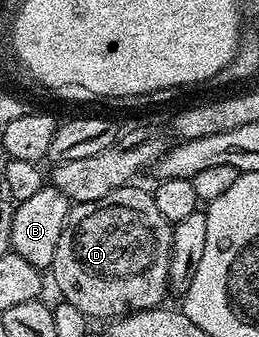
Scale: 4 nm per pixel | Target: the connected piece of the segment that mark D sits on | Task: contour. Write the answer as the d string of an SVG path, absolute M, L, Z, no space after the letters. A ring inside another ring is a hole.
M134 186L116 189L108 193L108 197L100 197L100 201L73 204L64 221L64 233L60 233L60 242L56 244L52 272L54 283L62 294L59 296L76 305L76 309L91 320L113 321L137 311L150 311L153 307L163 306L162 298L168 295L172 225L161 215L160 209L156 209L153 194Z

